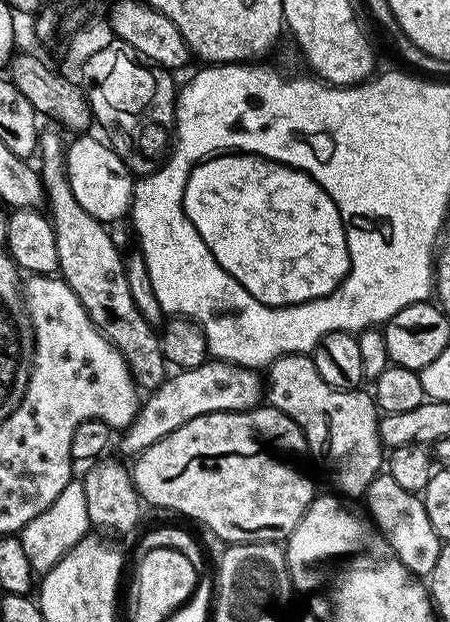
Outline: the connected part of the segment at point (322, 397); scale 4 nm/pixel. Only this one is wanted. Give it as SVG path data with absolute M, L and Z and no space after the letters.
M309 353L281 354L265 371L264 386L265 401L280 413L287 414L302 430L309 457L322 457L322 462L326 465L326 474L330 477L331 484L335 486L333 489L342 496L365 495L368 484L372 484L372 480L384 466L384 447L378 435L380 411L375 406L373 397L367 391L365 394L365 389L362 388L341 390L325 382L320 372L316 372L316 364Z

